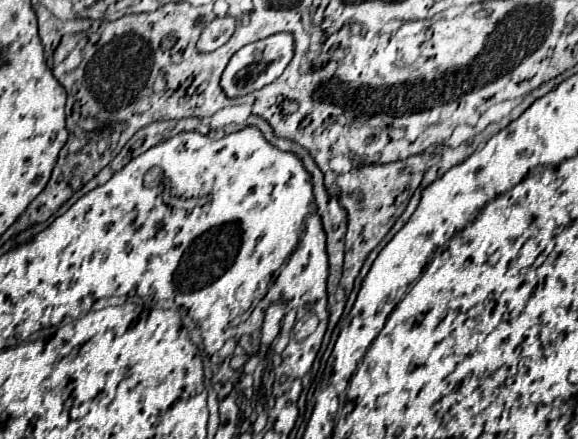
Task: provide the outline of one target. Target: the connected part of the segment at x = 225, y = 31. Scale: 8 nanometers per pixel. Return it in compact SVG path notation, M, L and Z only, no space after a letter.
M219 16L215 18L211 24L205 26L199 42L197 42L197 50L199 52L213 52L219 46L223 46L235 32L237 28L237 20L233 20L233 16Z

